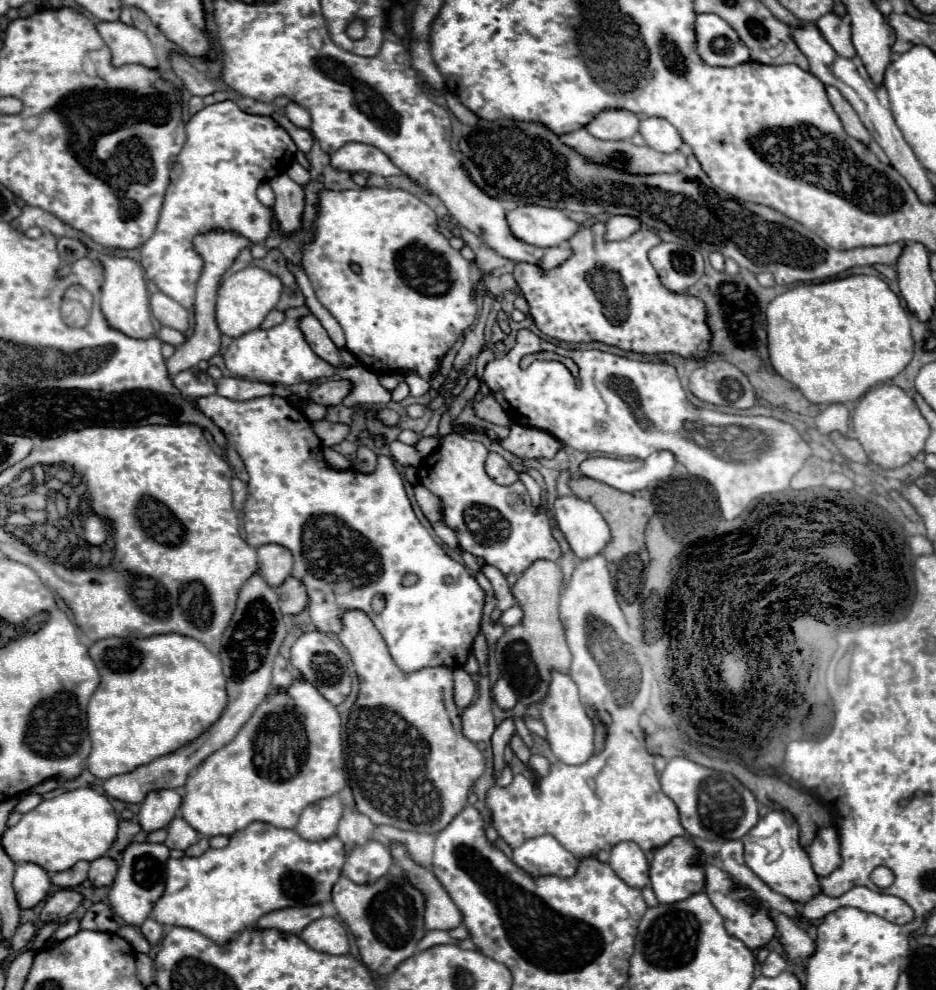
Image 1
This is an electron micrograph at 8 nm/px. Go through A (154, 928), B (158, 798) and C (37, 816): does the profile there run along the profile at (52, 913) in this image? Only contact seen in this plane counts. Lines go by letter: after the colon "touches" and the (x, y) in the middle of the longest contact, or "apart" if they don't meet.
A: apart
B: apart
C: apart

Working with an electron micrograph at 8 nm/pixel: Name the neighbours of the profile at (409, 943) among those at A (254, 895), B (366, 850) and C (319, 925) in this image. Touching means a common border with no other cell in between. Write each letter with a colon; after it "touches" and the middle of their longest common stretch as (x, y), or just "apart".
A: touches (332, 888)
B: touches (364, 883)
C: touches (343, 924)

